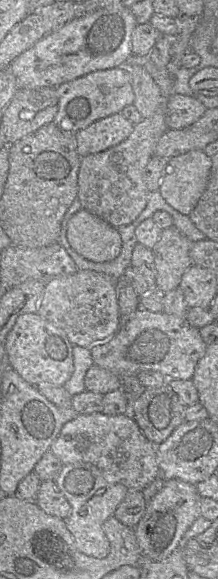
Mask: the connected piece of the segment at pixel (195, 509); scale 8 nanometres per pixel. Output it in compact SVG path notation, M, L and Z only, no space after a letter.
M178 479L165 480L160 490L148 502L142 518L134 527L142 555L151 561L161 561L183 547L182 538L185 532L200 515L201 498L196 484Z

